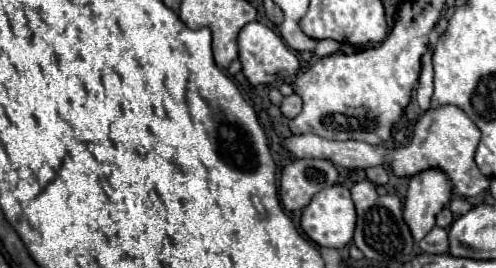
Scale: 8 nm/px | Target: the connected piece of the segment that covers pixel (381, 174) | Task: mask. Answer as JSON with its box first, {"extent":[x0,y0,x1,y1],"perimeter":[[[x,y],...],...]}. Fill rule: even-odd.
{"extent":[366,166,388,184],"perimeter":[[[372,166],[372,168],[366,168],[366,176],[372,184],[386,184],[388,182],[388,172],[384,166]]]}

